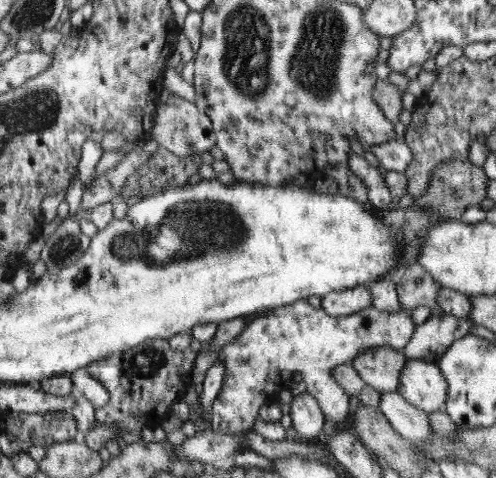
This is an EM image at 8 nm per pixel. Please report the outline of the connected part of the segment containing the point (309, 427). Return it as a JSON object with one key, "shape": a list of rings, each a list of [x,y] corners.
{"shape":[[[308,391],[293,398],[289,414],[299,439],[316,439],[326,427],[325,416],[317,400]]]}

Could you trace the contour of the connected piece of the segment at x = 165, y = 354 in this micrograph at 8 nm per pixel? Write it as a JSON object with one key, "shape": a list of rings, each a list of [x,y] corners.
{"shape":[[[166,339],[140,342],[133,349],[112,354],[91,362],[86,368],[92,378],[101,382],[109,392],[106,406],[95,412],[95,426],[106,425],[123,432],[139,432],[144,427],[158,427],[170,418],[172,406],[186,398],[186,390],[194,386],[194,366],[199,353],[190,347],[182,351],[172,350]]]}

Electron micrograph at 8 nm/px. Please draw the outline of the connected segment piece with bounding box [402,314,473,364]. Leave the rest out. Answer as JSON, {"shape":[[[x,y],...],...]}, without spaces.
{"shape":[[[432,314],[422,324],[415,325],[414,334],[402,353],[408,359],[436,364],[454,341],[471,334],[472,324],[470,318]]]}

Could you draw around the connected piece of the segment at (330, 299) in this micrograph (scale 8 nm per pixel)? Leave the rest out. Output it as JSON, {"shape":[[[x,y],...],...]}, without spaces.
{"shape":[[[368,286],[332,291],[321,297],[321,308],[333,317],[343,317],[357,313],[372,305]]]}

